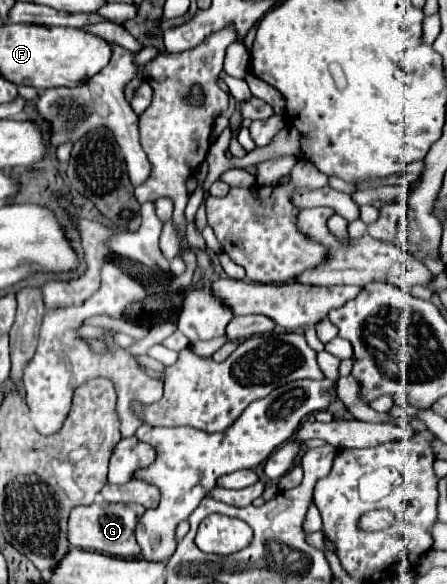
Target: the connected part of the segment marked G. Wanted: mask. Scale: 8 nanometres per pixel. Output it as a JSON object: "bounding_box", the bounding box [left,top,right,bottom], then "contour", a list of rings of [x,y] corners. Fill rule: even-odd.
{"bounding_box":[69,503,145,557],"contour":[[[93,503],[87,507],[75,507],[69,517],[69,543],[79,549],[97,551],[113,557],[139,557],[139,545],[135,541],[135,525],[145,513],[143,505],[123,503]]]}

